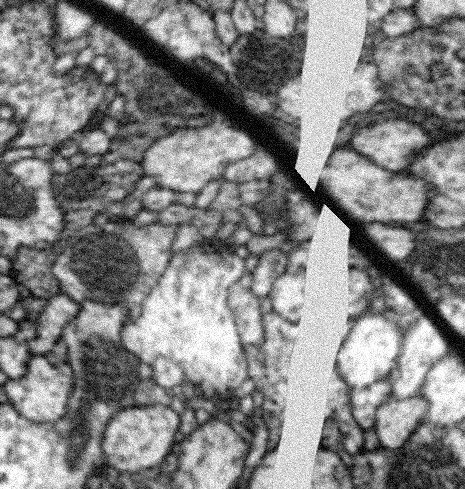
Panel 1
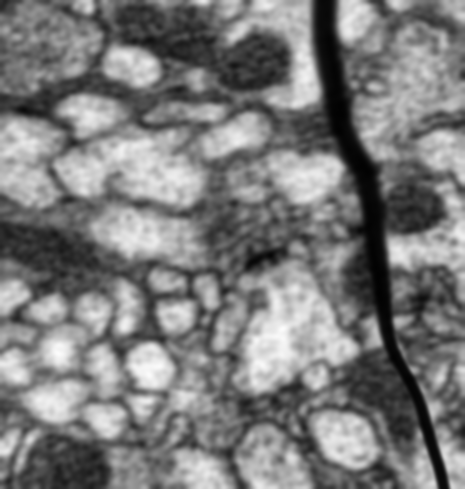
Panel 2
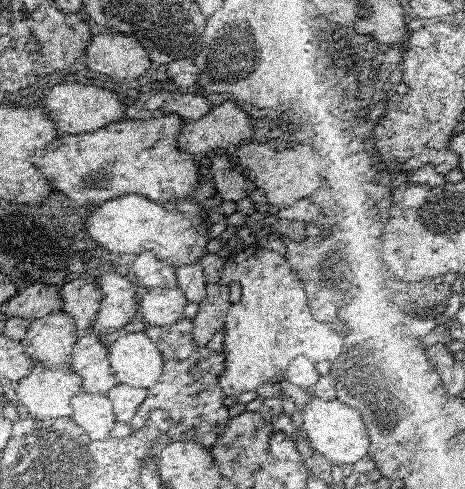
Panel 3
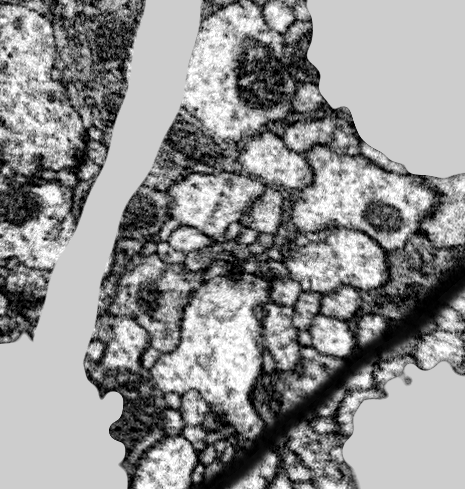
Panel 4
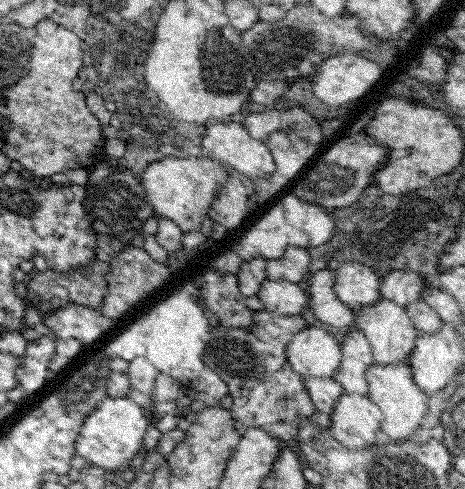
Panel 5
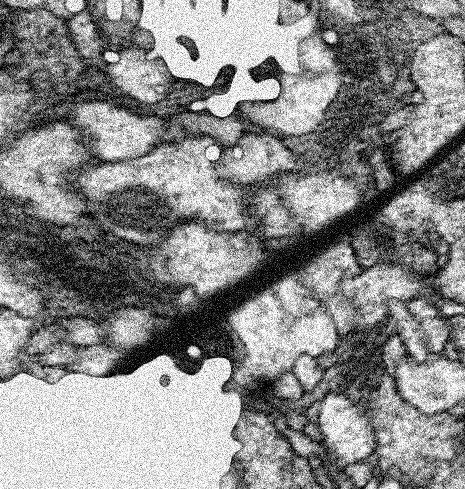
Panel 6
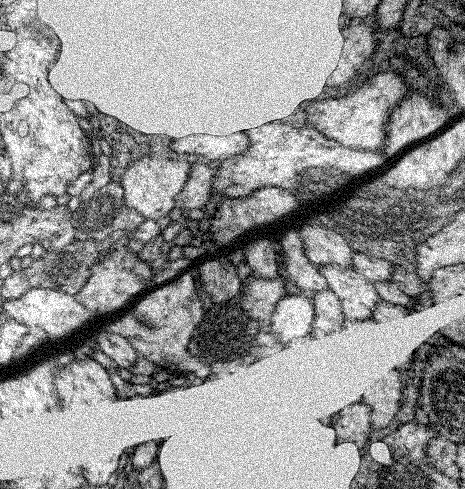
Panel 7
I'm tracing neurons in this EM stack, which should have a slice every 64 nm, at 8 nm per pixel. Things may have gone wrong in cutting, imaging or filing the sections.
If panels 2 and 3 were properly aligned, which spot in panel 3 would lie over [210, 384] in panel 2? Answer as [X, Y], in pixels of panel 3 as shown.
[190, 378]

